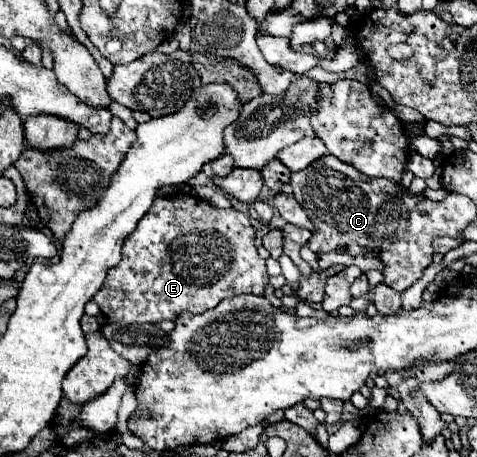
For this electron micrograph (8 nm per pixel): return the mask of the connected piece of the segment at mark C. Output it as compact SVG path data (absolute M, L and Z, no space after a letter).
M325 154L309 164L309 168L291 174L291 186L293 196L315 224L315 232L307 242L307 248L315 254L339 252L351 242L357 242L363 250L387 250L405 234L409 210L425 200L423 194L413 194L393 180L369 178L331 154Z

